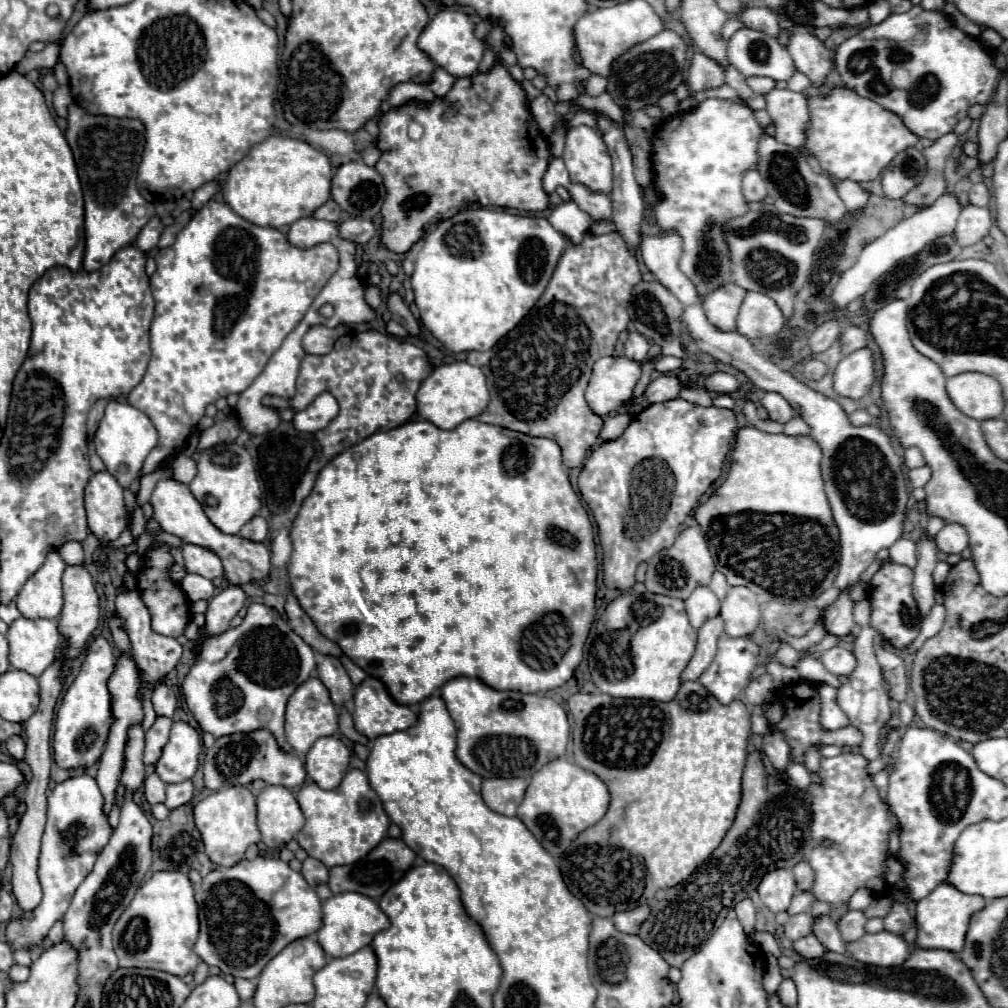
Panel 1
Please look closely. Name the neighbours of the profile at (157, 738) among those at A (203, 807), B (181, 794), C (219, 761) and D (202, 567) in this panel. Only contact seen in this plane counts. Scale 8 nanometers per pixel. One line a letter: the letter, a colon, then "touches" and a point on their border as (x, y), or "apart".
A: apart
B: apart
C: apart
D: apart

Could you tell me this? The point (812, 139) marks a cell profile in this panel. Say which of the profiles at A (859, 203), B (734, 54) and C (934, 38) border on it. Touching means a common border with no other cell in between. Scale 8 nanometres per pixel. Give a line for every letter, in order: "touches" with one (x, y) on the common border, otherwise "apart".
A: touches (852, 181)
B: apart
C: touches (886, 109)

